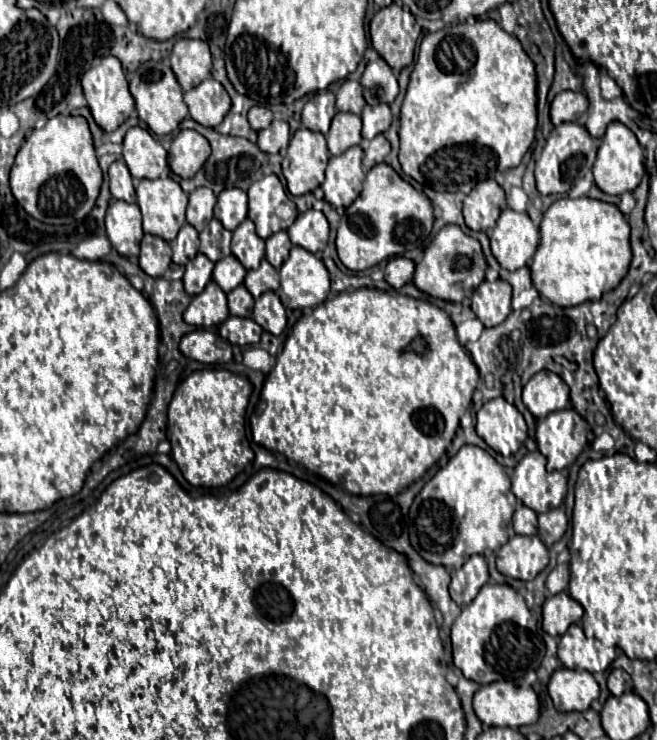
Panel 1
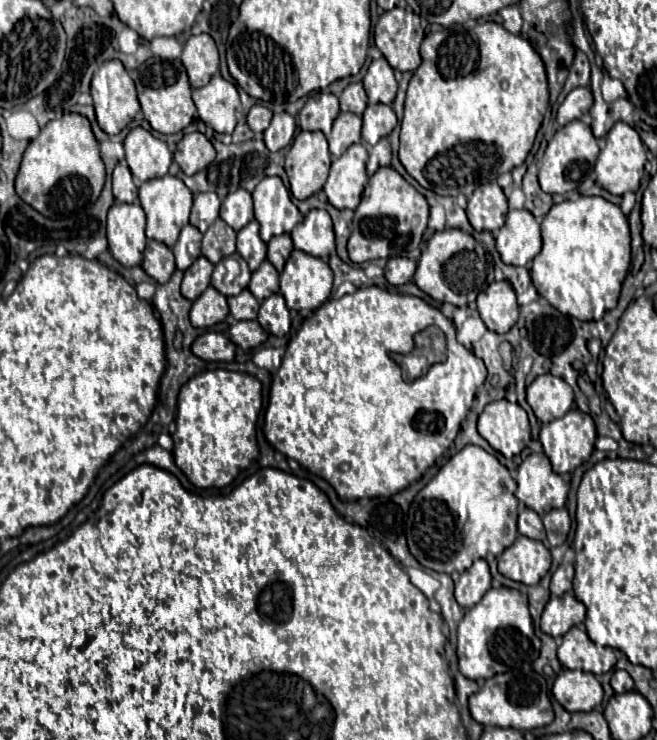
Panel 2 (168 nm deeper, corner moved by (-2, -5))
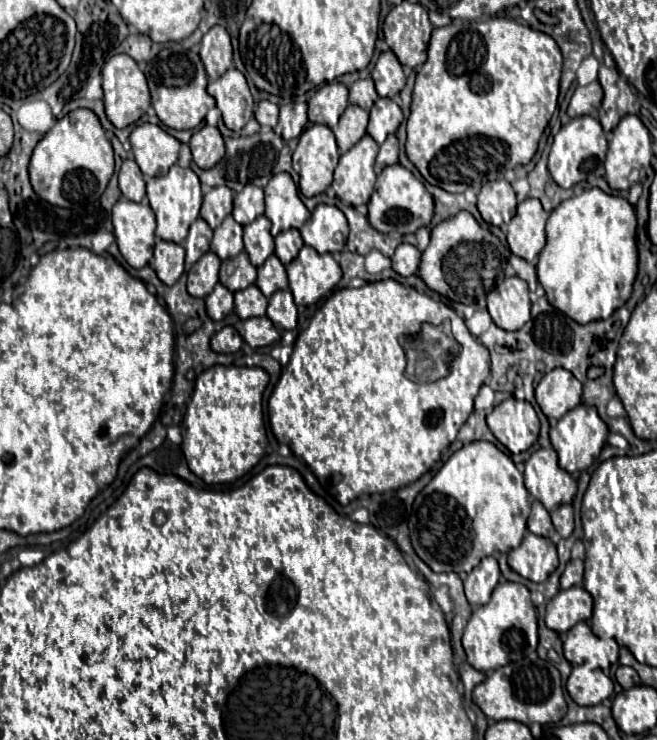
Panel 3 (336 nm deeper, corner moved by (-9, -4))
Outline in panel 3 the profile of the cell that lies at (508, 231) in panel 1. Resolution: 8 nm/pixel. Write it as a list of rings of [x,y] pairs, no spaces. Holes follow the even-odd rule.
[[[525,199],[517,205],[517,213],[507,225],[507,243],[513,255],[533,263],[545,247],[547,213],[537,199]]]

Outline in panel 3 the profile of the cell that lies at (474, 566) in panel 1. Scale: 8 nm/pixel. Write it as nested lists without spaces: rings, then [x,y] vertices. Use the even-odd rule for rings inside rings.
[[[485,557],[465,579],[465,595],[471,605],[485,605],[499,583],[501,571],[493,557]]]

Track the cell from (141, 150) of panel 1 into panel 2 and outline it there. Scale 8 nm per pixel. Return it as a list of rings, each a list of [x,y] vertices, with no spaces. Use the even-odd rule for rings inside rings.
[[[140,126],[132,128],[124,140],[124,150],[130,172],[138,180],[162,178],[164,174],[168,174],[168,168],[172,164],[172,152],[168,150],[166,142],[152,136],[148,130]]]

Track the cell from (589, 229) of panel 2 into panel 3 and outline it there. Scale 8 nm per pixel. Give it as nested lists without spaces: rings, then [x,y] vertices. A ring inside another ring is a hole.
[[[587,189],[577,197],[563,201],[547,219],[547,245],[539,255],[537,277],[549,303],[575,319],[577,323],[591,323],[611,317],[613,311],[625,305],[631,295],[637,275],[637,217],[635,209],[623,197],[607,195],[601,189]]]

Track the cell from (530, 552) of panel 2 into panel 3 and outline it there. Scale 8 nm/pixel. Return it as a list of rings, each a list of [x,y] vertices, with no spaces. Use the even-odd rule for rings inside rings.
[[[529,533],[523,543],[509,553],[509,567],[535,583],[545,581],[559,565],[555,545],[539,535]]]

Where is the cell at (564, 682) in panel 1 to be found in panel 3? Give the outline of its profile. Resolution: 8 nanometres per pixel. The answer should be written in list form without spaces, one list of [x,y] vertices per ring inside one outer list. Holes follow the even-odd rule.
[[[583,665],[573,667],[567,679],[569,697],[583,707],[599,705],[613,695],[613,683],[601,669],[587,669]]]

